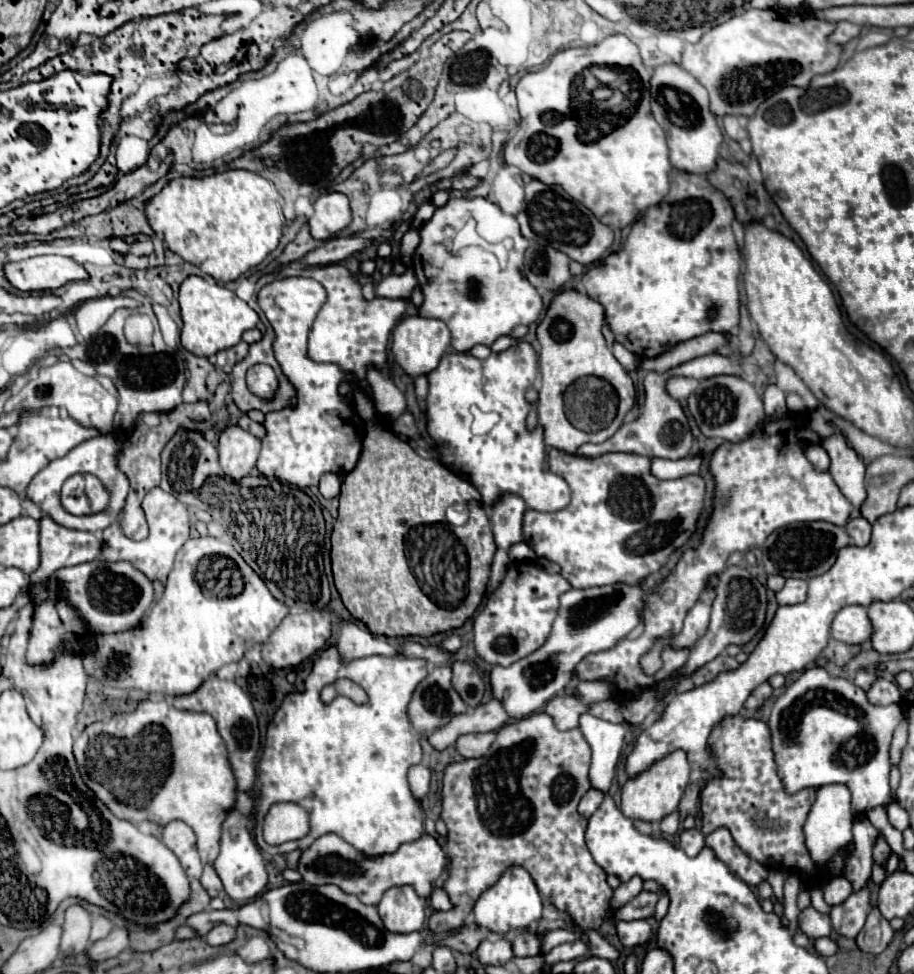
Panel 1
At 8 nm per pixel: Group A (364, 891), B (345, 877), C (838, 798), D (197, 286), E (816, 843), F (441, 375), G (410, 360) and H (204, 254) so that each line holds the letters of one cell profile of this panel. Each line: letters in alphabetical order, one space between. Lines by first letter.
A B
C E
D
F
G
H

